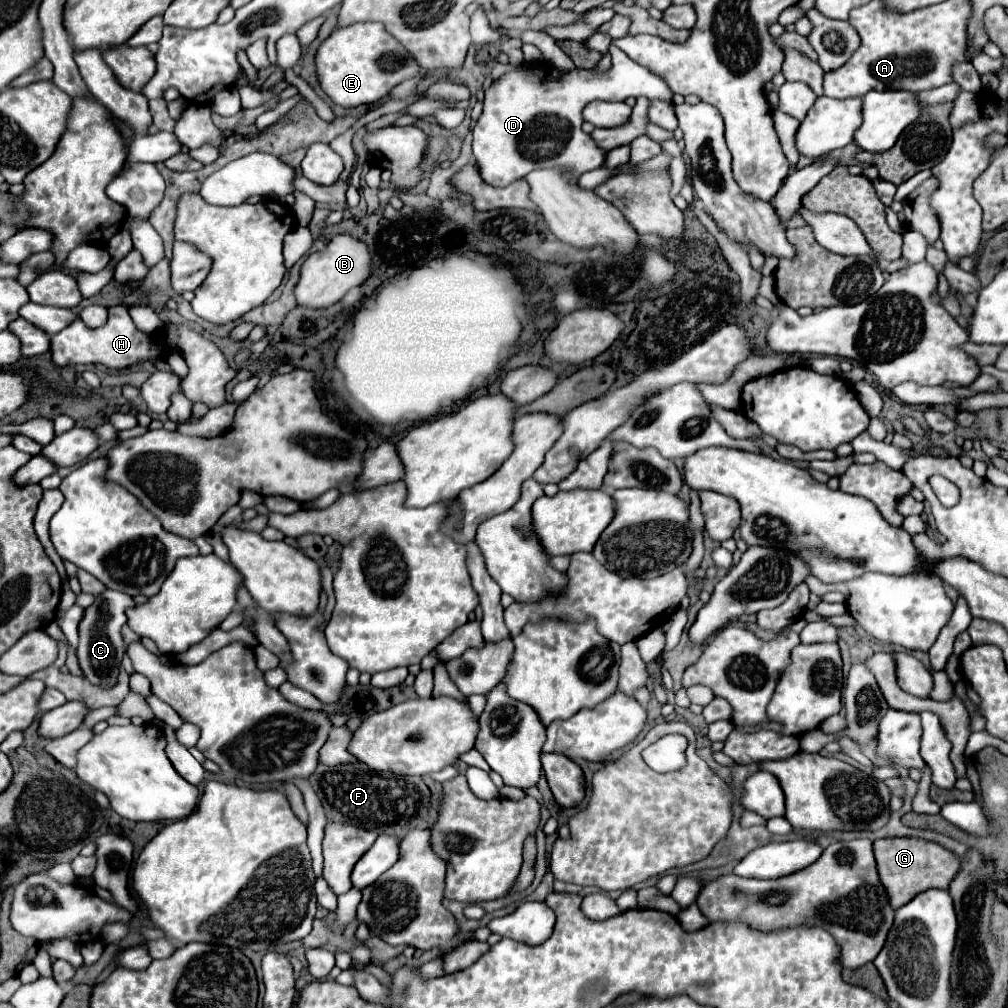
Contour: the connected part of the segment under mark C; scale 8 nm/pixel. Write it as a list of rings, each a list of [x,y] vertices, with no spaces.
[[[105,590],[95,596],[95,602],[85,608],[83,618],[79,622],[79,648],[77,648],[77,658],[79,658],[79,668],[83,676],[97,686],[111,688],[117,682],[121,658],[125,654],[125,644],[121,638],[121,626],[127,622],[125,608],[133,606],[133,598],[115,592],[115,590]]]

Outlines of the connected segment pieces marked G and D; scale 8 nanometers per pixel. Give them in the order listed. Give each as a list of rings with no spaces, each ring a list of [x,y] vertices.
[[[883,838],[873,844],[879,880],[887,890],[891,908],[901,908],[929,888],[947,888],[959,870],[959,858],[939,844],[919,838]]]
[[[613,44],[610,45],[609,53],[611,68],[605,72],[581,70],[581,68],[563,72],[559,68],[553,68],[547,62],[537,62],[525,70],[505,72],[485,90],[483,114],[479,116],[473,128],[473,154],[477,158],[481,178],[487,184],[495,188],[503,188],[503,186],[509,186],[513,180],[527,176],[531,170],[555,168],[555,166],[559,166],[563,174],[571,178],[571,182],[577,182],[583,172],[599,168],[605,158],[605,150],[599,150],[591,140],[591,136],[581,130],[581,124],[583,124],[581,110],[591,100],[627,100],[629,96],[633,98],[645,96],[645,98],[659,98],[659,100],[673,98],[673,92],[667,86],[667,82],[663,82],[663,78],[659,78],[657,74],[651,74],[651,70],[647,70],[645,66],[639,66],[635,60],[631,60]]]

